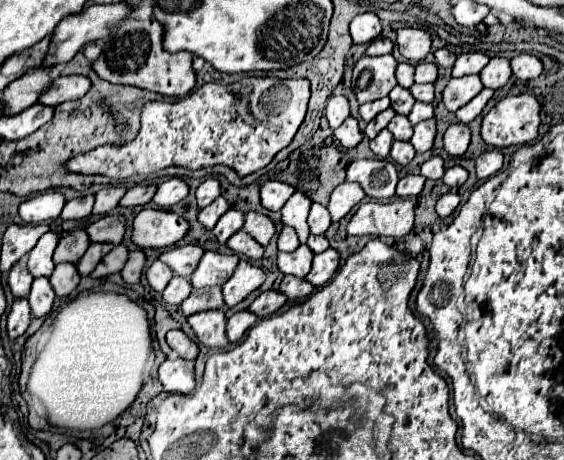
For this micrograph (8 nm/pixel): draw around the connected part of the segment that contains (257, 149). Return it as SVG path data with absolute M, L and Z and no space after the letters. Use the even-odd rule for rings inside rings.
M244 77L232 85L206 83L200 89L186 95L186 99L176 103L152 101L146 103L140 111L140 133L134 141L124 145L102 145L88 153L70 157L64 163L64 169L70 173L82 175L106 175L110 179L122 181L132 175L148 175L172 165L198 171L202 167L226 165L234 169L240 177L246 177L262 167L266 167L274 155L290 145L298 127L304 121L306 107L310 99L310 81L308 79L276 79L276 77Z

